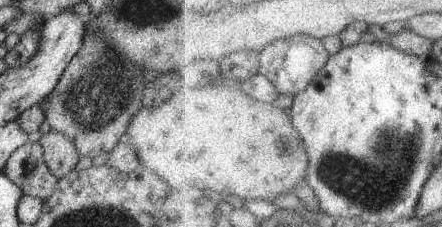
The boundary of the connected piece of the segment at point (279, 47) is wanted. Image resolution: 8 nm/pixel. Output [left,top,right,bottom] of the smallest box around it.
[261,34,332,98]

